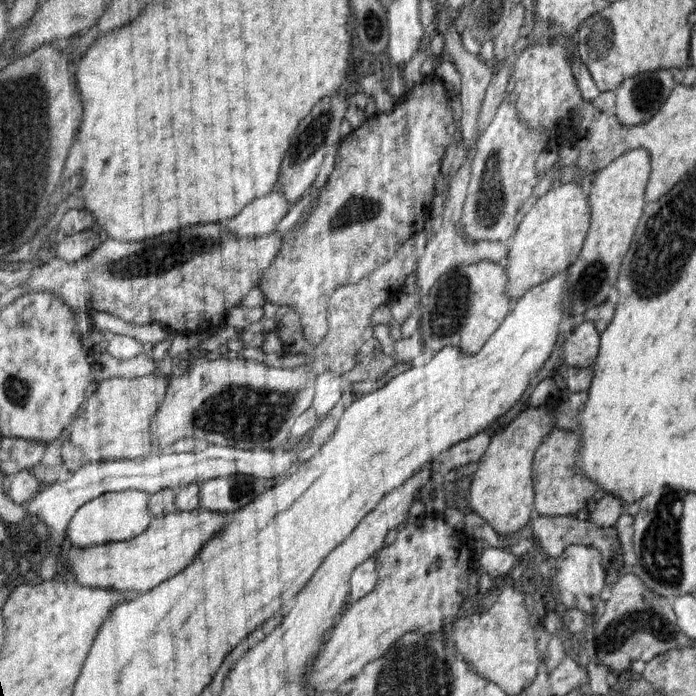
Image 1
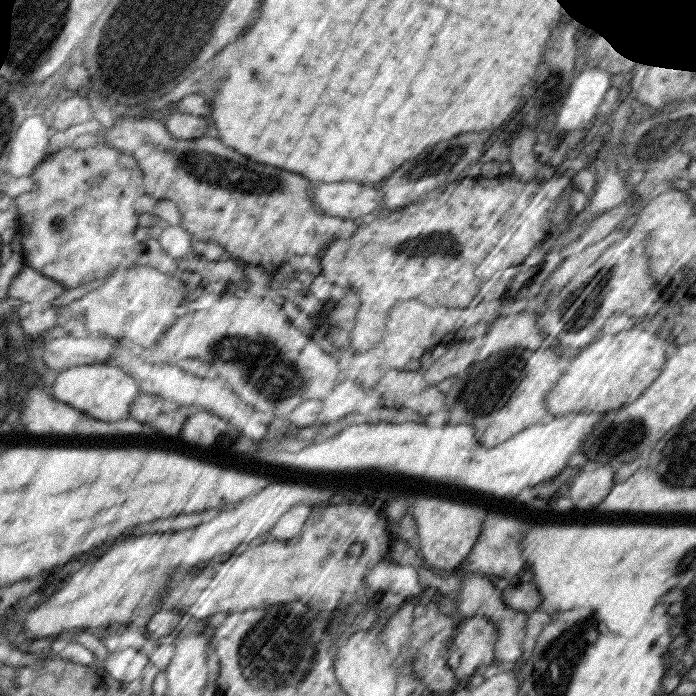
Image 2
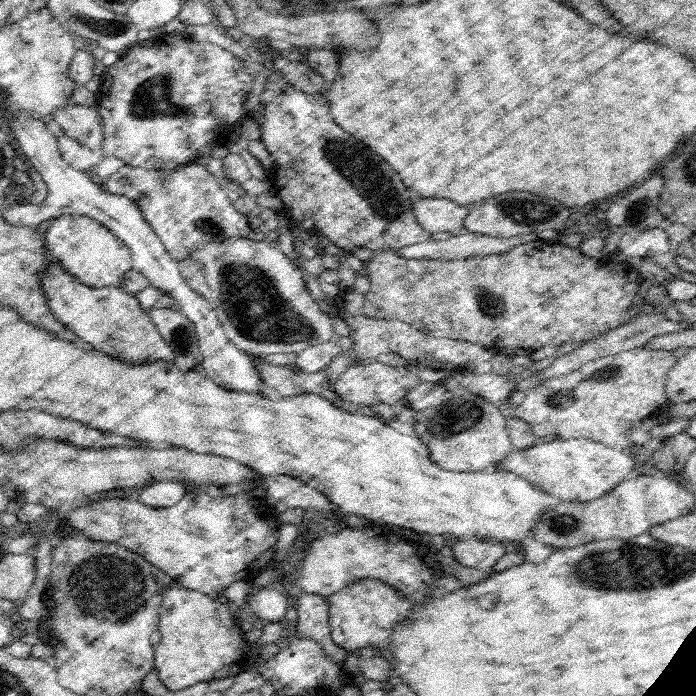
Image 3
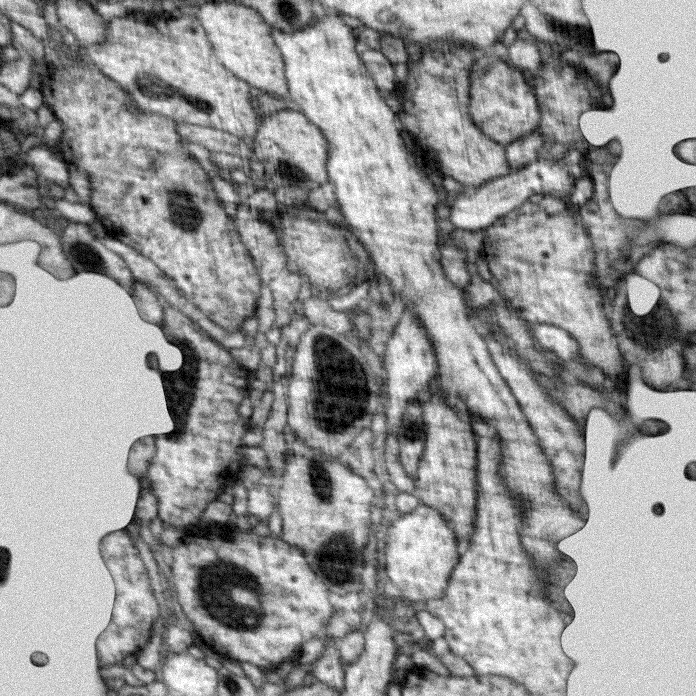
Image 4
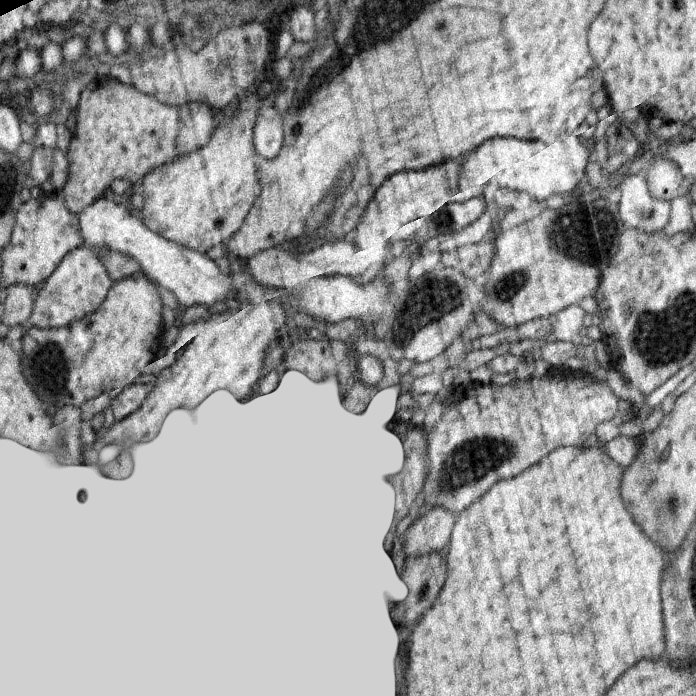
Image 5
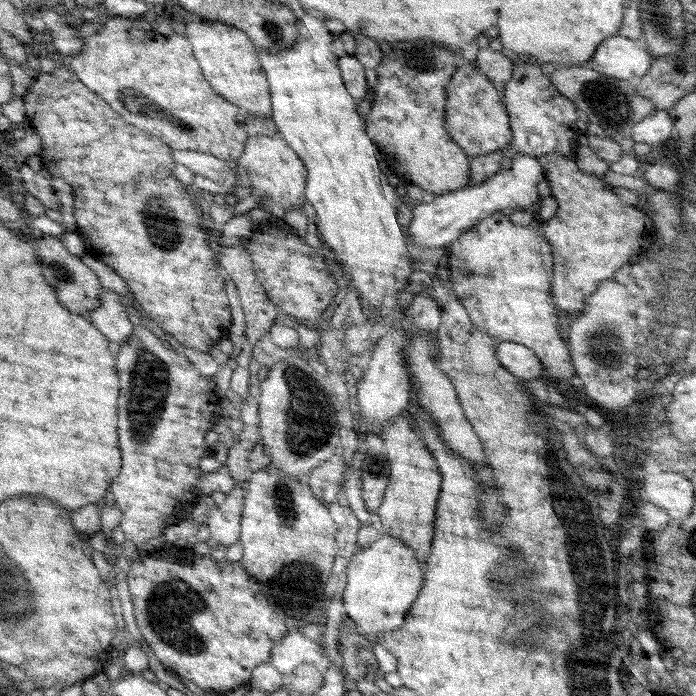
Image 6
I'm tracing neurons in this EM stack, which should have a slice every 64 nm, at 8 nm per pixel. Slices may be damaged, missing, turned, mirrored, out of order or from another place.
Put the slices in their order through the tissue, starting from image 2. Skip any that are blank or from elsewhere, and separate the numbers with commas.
2, 1, 3, 4, 6, 5

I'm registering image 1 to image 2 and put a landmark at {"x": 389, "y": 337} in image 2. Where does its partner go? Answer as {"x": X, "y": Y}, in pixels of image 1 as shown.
{"x": 334, "y": 326}

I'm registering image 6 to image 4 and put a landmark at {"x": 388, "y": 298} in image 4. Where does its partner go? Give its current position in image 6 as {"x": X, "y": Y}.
{"x": 361, "y": 333}

